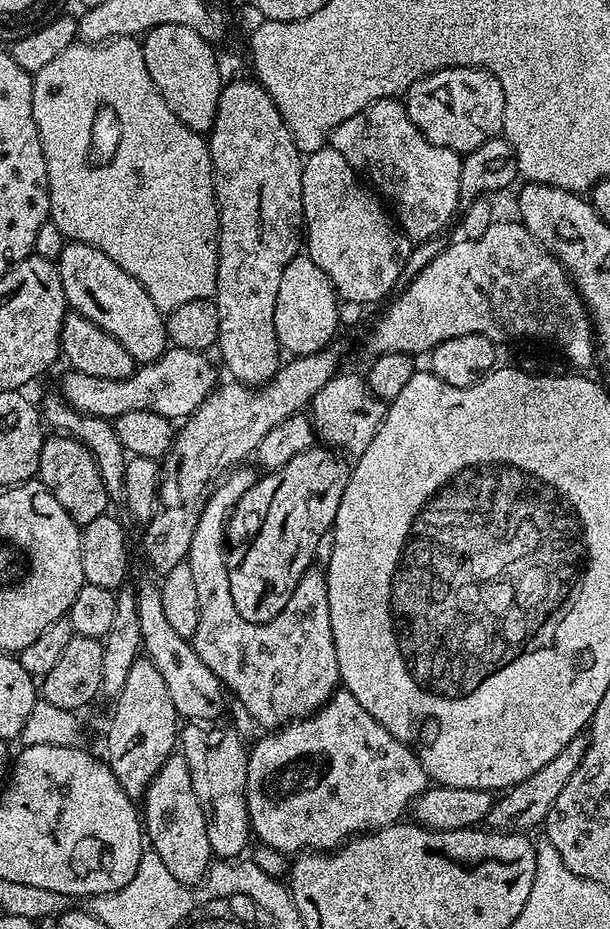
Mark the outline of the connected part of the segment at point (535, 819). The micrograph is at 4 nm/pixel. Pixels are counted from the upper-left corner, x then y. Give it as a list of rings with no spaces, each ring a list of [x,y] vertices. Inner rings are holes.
[[[578,735],[570,742],[566,742],[562,750],[558,750],[558,754],[554,754],[554,758],[546,762],[546,766],[534,770],[534,774],[530,774],[528,780],[518,782],[511,788],[501,791],[495,797],[486,819],[487,827],[497,832],[523,832],[525,834],[531,833],[531,828],[539,829],[547,820],[555,800],[558,799],[558,794],[562,794],[566,782],[570,782],[570,777],[574,775],[574,770],[578,770],[587,749],[587,735]]]

